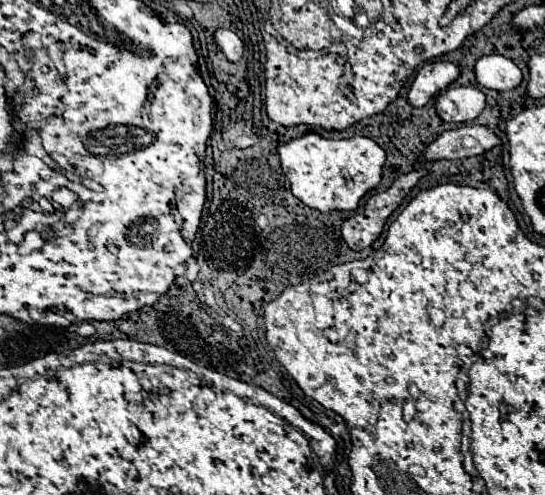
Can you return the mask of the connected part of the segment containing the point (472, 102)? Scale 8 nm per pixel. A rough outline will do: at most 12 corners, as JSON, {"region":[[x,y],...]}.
{"region":[[447,88],[435,108],[443,122],[471,122],[485,108],[479,88]]}

